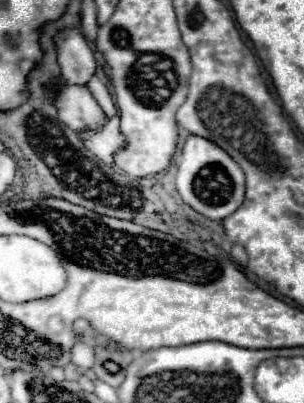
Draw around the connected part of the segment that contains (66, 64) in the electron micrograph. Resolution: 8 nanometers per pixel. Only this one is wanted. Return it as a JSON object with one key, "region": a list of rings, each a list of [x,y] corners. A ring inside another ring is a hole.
{"region":[[[77,28],[61,32],[57,36],[57,50],[65,82],[71,82],[75,86],[87,86],[87,82],[97,72],[97,62],[83,34]]]}

